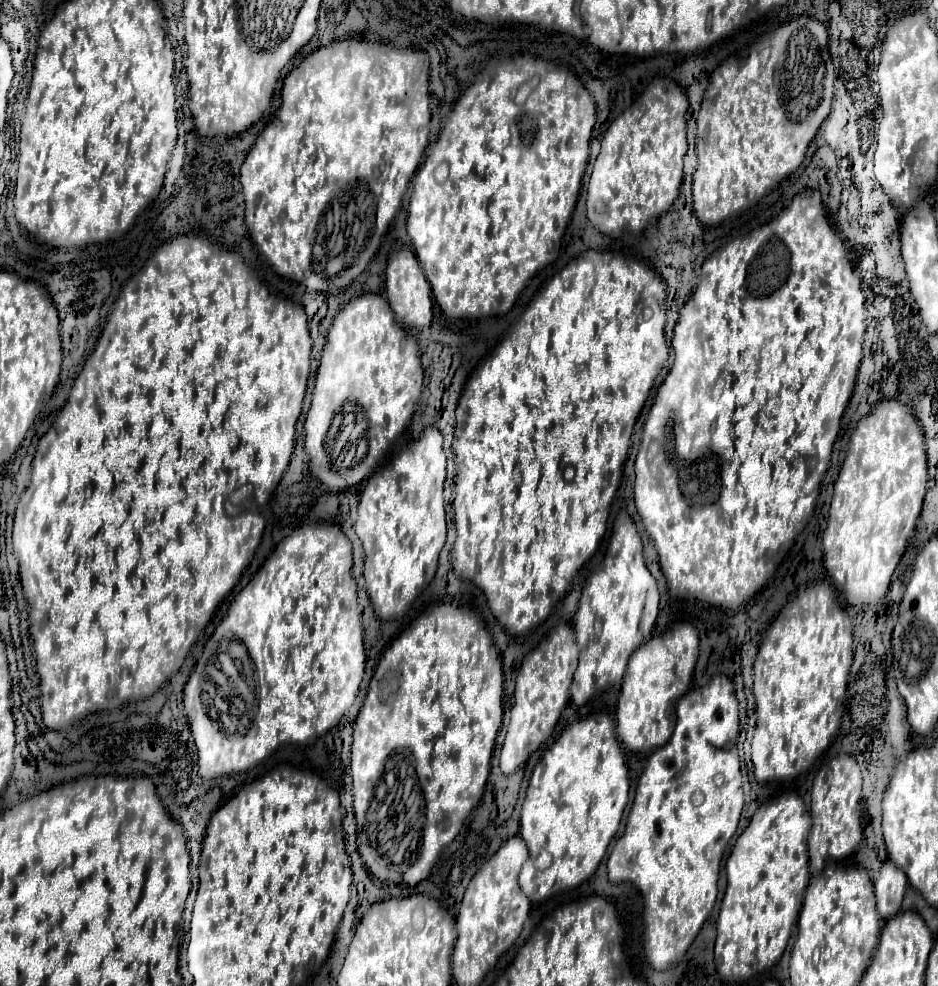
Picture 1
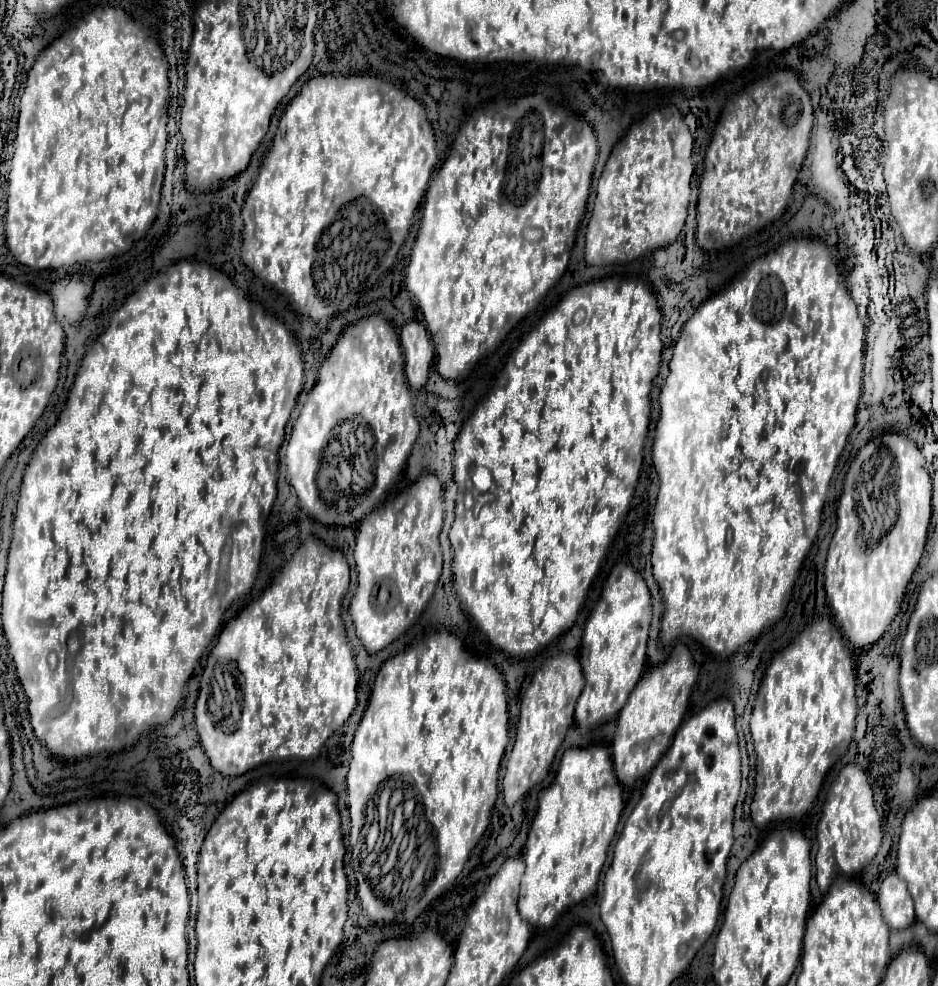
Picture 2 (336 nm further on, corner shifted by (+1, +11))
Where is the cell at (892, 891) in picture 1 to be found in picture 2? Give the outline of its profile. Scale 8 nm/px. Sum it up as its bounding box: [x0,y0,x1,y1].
[878,873,914,929]

